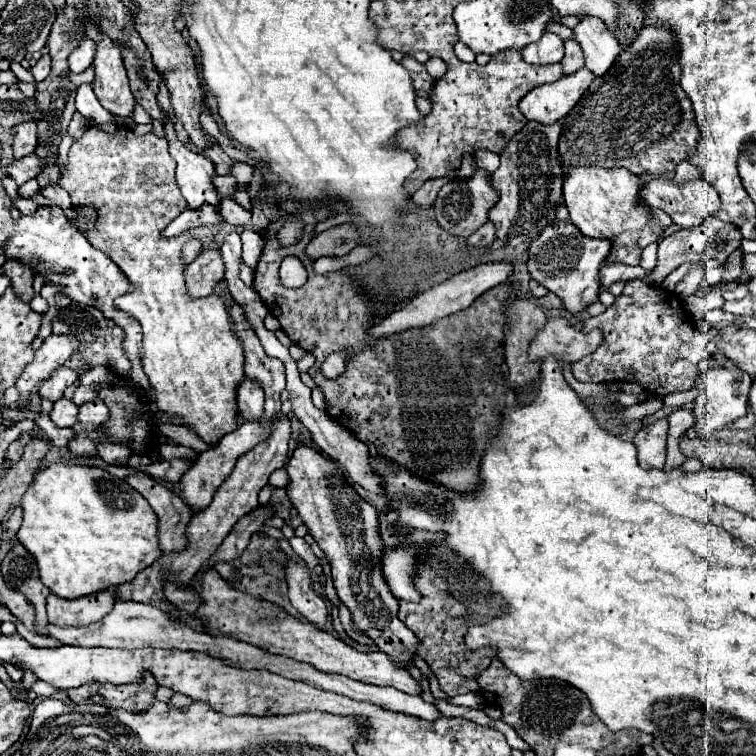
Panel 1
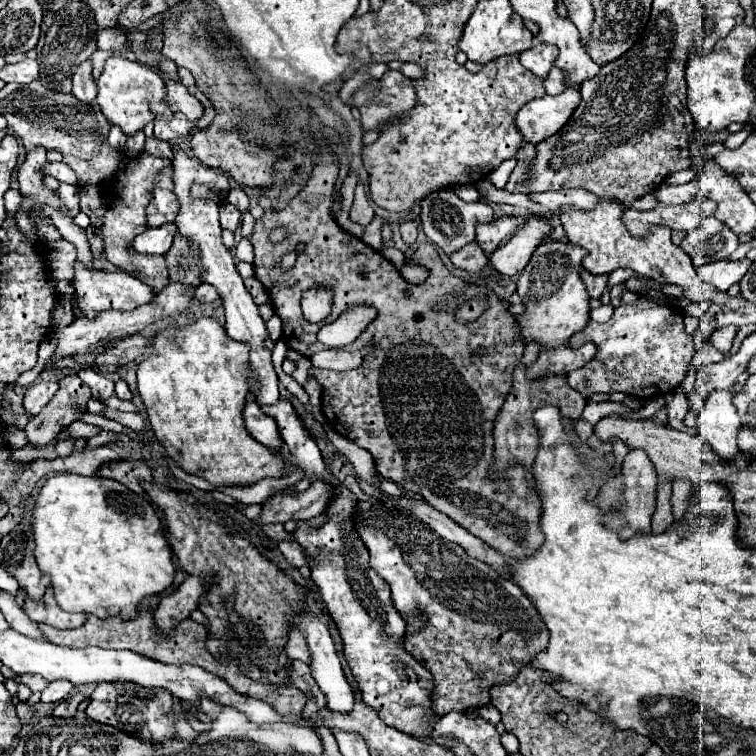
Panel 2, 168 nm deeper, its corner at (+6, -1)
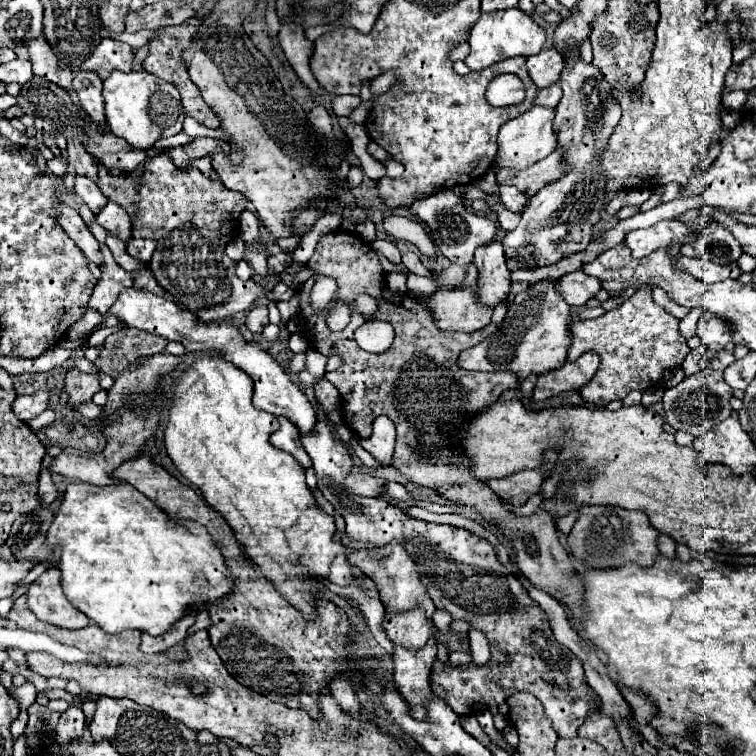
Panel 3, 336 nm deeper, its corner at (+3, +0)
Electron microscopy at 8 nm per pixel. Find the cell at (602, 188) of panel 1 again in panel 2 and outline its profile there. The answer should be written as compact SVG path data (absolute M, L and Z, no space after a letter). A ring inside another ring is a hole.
M600 199L598 205L592 211L564 211L562 213L562 225L566 231L566 237L570 245L582 247L588 251L588 255L582 259L582 267L592 273L592 275L608 275L616 269L632 269L638 275L652 277L658 283L672 283L684 289L684 299L688 301L710 301L718 307L728 307L728 309L740 309L746 305L746 299L736 295L730 297L726 291L718 291L716 287L704 283L692 259L670 241L670 229L666 227L654 227L650 237L634 239L626 225L622 223L622 207L614 199Z

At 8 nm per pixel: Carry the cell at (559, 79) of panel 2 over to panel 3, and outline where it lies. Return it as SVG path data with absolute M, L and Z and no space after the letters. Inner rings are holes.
M551 84L549 88L539 90L539 94L535 98L535 104L543 104L543 106L555 108L559 104L559 100L561 100L561 84L555 84L555 86Z

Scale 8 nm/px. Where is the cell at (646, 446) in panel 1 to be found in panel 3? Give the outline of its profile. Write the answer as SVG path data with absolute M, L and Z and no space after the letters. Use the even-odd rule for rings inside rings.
M583 506L581 514L567 536L569 552L585 560L589 566L595 568L607 568L607 566L619 566L625 562L637 562L641 566L651 566L655 560L657 540L659 532L649 524L647 516L643 512L625 510L619 506Z

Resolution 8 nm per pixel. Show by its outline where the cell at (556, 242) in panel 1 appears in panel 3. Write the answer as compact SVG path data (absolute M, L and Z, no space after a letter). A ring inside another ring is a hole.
M559 280L533 282L523 292L519 292L515 300L509 304L509 312L493 336L459 354L459 366L465 370L481 372L511 370L521 380L531 372L543 374L555 370L565 362L567 350L573 340L569 328L573 322L571 312L573 306L569 306L561 296Z

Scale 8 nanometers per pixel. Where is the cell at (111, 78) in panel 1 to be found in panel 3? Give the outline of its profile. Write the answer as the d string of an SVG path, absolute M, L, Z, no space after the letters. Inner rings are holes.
M113 70L109 78L103 82L103 98L105 98L105 118L111 132L119 138L125 138L133 148L147 150L159 138L167 138L181 132L185 110L181 106L181 98L177 88L153 76L145 70L141 72L121 72Z

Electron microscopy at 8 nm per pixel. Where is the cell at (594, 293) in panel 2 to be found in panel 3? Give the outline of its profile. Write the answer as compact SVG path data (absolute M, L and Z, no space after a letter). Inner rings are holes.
M577 270L577 272L565 274L559 280L559 288L569 304L583 306L601 290L601 282L593 276L587 276L583 270Z

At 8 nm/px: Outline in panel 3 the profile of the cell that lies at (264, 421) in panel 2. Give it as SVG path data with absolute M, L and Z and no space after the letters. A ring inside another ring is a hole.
M279 416L277 420L279 420L279 428L269 436L271 444L275 448L279 448L279 450L285 450L285 452L293 454L295 460L301 462L303 468L309 468L311 466L311 458L307 456L307 452L305 452L305 448L301 444L299 430L289 420L285 420L283 416Z

